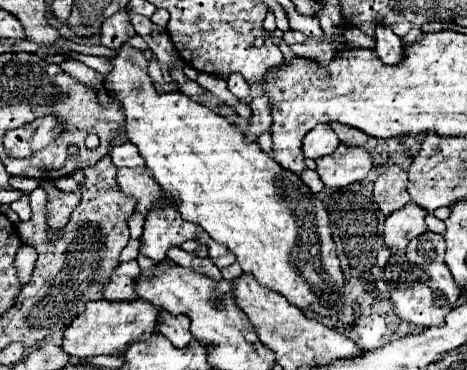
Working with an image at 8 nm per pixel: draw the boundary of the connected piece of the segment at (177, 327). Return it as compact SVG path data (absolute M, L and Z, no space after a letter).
M165 310L163 314L163 322L159 324L159 332L169 338L177 348L185 348L191 342L191 332L189 332L189 318L187 316L171 316Z

